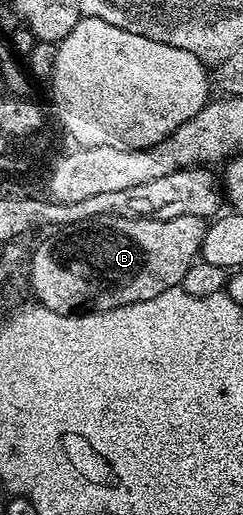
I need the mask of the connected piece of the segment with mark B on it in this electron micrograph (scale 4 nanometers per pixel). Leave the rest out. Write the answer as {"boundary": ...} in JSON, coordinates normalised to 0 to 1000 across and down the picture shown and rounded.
{"boundary":[[[428,417],[387,425],[362,425],[354,431],[329,431],[284,443],[259,445],[251,450],[222,450],[177,460],[148,482],[144,489],[115,507],[115,524],[123,520],[123,563],[144,571],[152,592],[198,598],[235,610],[329,610],[342,606],[399,606],[407,602],[473,602],[498,594],[527,590],[560,590],[576,583],[626,583],[642,575],[658,575],[658,567],[691,567],[716,555],[745,555],[757,536],[774,530],[786,517],[819,507],[831,491],[831,476],[840,474],[840,450],[848,449],[852,425],[823,419],[737,419],[700,427],[634,425],[634,423],[514,423],[486,417]]]}

